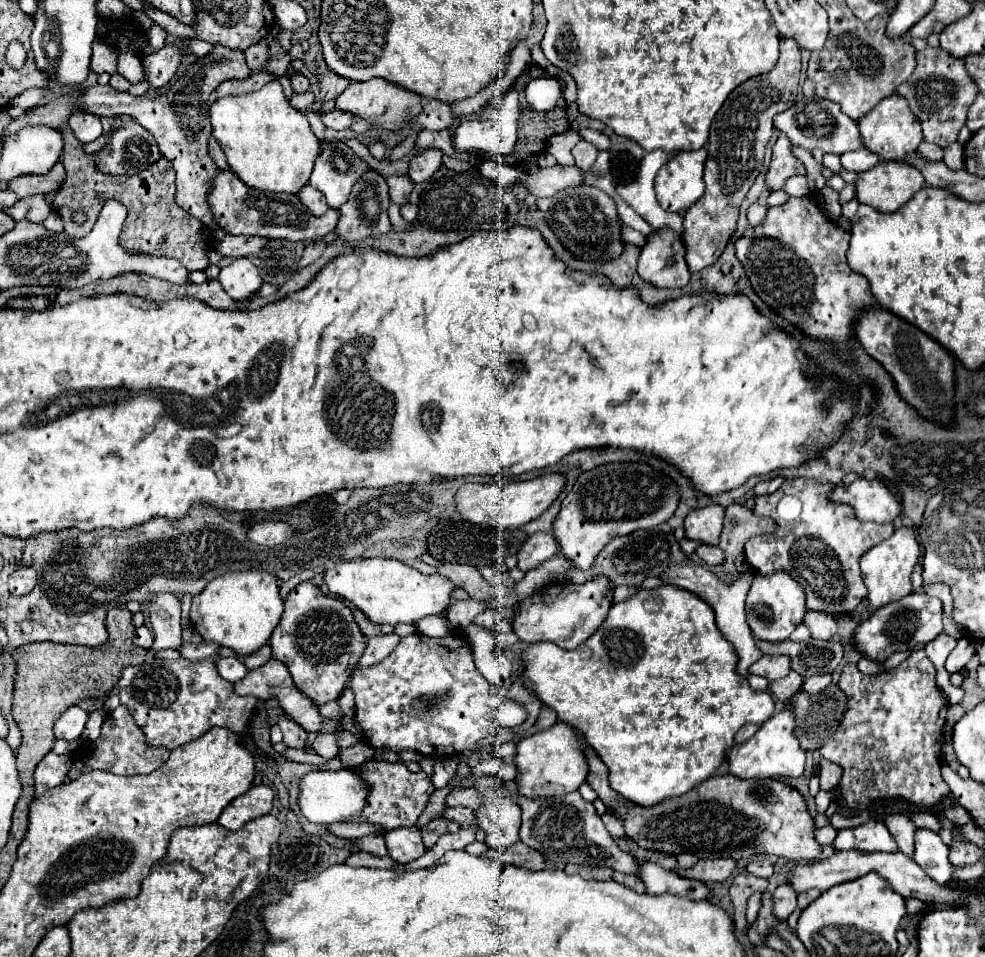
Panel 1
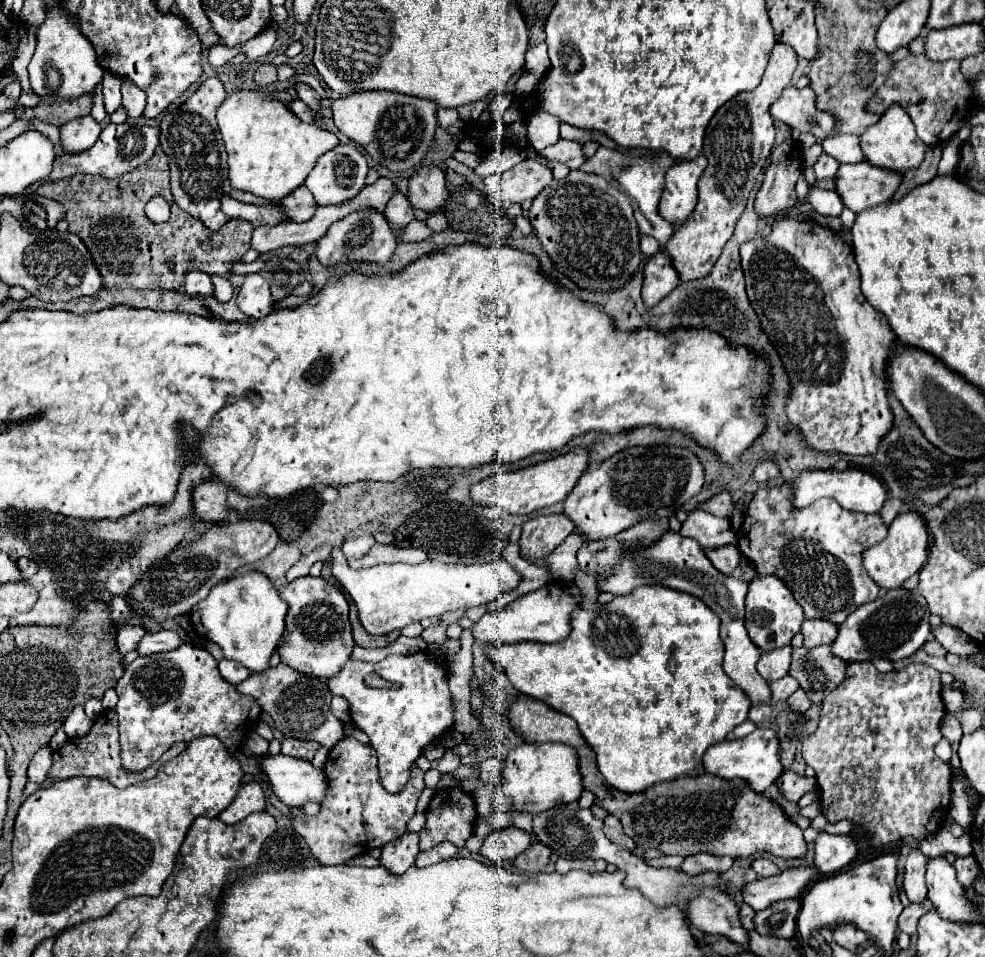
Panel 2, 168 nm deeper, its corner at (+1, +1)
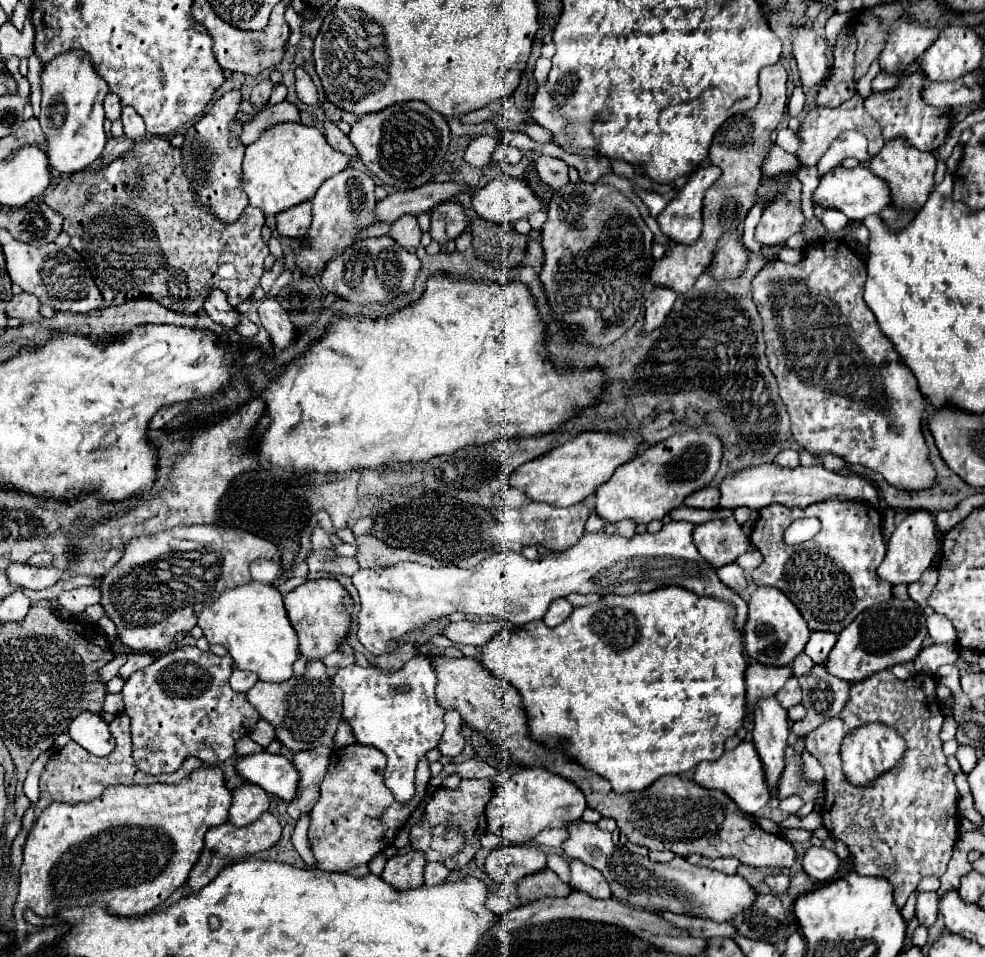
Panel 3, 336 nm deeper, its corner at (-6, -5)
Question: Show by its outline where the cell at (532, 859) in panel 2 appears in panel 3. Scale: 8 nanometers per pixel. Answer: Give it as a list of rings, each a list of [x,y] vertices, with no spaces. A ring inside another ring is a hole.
[[[548,867],[518,881],[518,897],[522,903],[530,903],[542,897],[566,897],[566,895],[570,895],[570,887]]]

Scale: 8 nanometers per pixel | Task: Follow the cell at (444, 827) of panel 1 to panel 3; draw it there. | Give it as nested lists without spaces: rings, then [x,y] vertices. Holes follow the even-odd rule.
[[[462,779],[458,789],[440,787],[424,809],[422,825],[410,829],[412,849],[426,853],[428,861],[442,861],[448,869],[462,869],[480,849],[480,835],[486,833],[486,805],[494,787],[488,779]]]

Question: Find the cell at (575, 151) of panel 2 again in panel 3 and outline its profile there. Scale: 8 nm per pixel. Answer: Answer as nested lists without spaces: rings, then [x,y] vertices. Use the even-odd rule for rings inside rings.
[[[552,155],[536,157],[536,171],[538,171],[538,177],[544,183],[552,185],[554,189],[568,183],[568,165],[566,165],[566,161],[562,161],[558,157],[552,157]]]

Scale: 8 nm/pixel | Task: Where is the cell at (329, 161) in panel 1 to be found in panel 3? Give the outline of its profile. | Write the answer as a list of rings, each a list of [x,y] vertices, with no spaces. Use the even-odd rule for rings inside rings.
[[[346,167],[344,171],[340,171],[338,175],[326,179],[314,199],[314,219],[312,219],[312,227],[308,231],[308,235],[314,239],[314,243],[310,245],[312,249],[302,251],[296,259],[296,263],[300,265],[302,273],[306,275],[314,275],[316,271],[322,271],[326,267],[326,261],[332,259],[332,255],[336,255],[338,251],[344,251],[344,247],[350,247],[350,243],[354,241],[354,235],[360,227],[368,227],[374,221],[374,181],[372,177],[356,167]]]

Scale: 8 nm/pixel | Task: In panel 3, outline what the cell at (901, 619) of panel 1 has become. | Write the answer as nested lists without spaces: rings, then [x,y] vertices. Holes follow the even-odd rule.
[[[896,599],[876,603],[874,607],[868,607],[862,611],[838,637],[838,643],[834,645],[834,651],[830,651],[826,667],[832,675],[854,683],[860,681],[876,671],[890,669],[892,665],[912,661],[918,651],[922,649],[922,643],[928,635],[926,627],[926,613],[924,609],[912,601],[912,599]]]

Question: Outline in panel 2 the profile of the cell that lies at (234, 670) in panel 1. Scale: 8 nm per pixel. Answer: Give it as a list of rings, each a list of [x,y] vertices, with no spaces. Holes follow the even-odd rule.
[[[229,659],[219,661],[219,671],[221,671],[223,679],[229,681],[231,685],[239,685],[241,681],[245,681],[245,679],[251,675],[251,671],[245,669],[241,663],[237,663],[237,661],[229,661]]]

